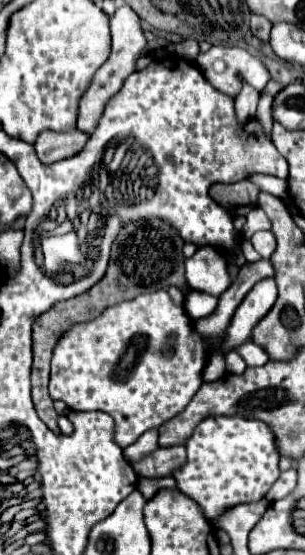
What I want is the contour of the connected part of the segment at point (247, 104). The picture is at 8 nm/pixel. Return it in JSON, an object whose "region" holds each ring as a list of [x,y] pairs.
{"region":[[[243,87],[241,93],[235,97],[235,113],[239,121],[249,121],[255,117],[255,109],[257,109],[257,101],[259,101],[259,93],[251,87]]]}

